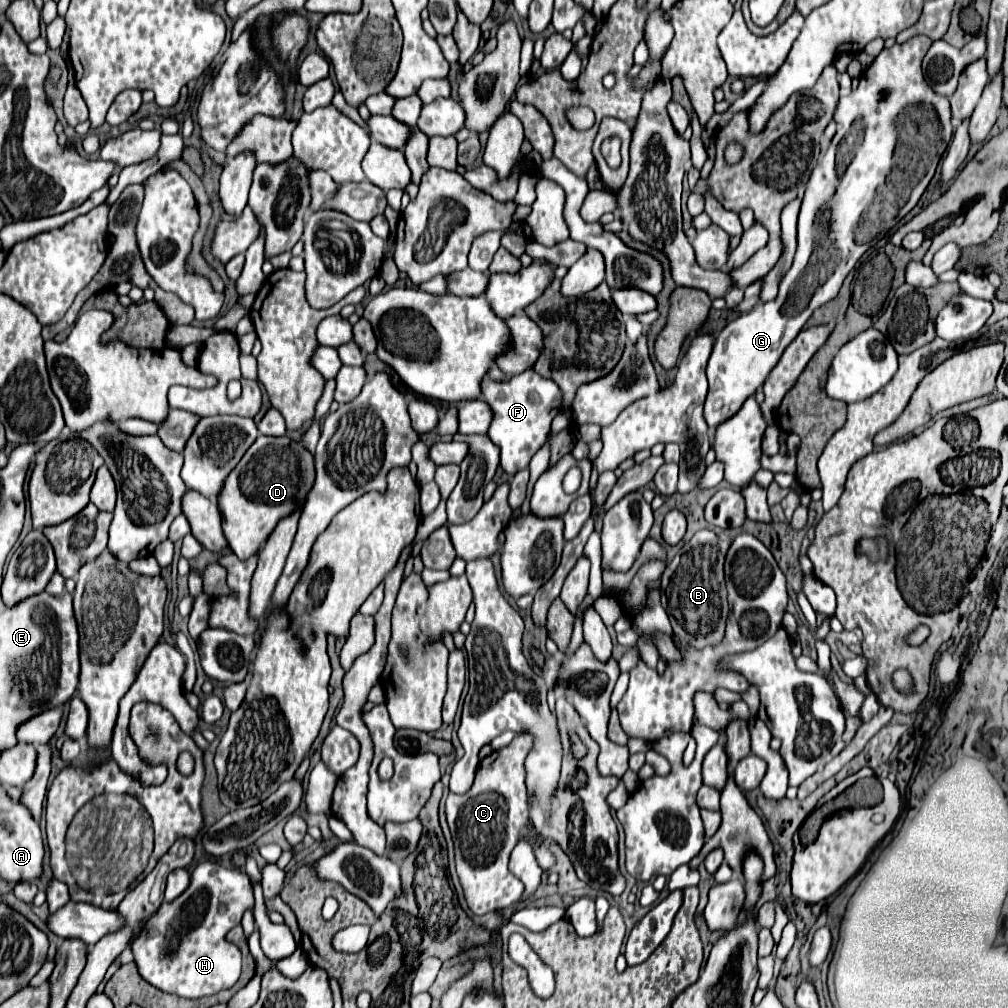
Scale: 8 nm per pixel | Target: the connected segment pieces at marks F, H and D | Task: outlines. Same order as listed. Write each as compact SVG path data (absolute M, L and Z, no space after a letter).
M529 369L505 381L485 379L481 383L481 397L493 411L493 423L487 433L501 449L501 467L509 477L513 477L519 469L529 467L529 459L545 445L551 419L561 413L561 391L553 379L541 377Z
M213 861L199 863L191 883L171 903L161 903L131 943L139 975L153 987L185 999L201 999L229 989L241 973L241 951L225 941L227 931L241 923L243 911L253 909L253 889L245 873L221 867Z
M287 435L259 439L245 451L241 463L227 475L221 495L217 495L217 507L223 517L223 535L231 551L239 559L249 559L257 553L265 539L271 535L279 519L303 507L315 481L313 455L303 445L295 443Z

